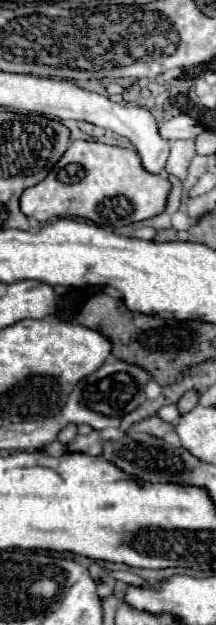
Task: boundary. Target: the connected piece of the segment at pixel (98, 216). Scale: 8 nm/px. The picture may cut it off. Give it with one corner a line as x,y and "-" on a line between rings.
72,140
64,156
54,164
48,176
20,198
20,208
28,218
48,222
60,216
88,218
98,226
128,226
160,214
166,206
170,182
146,172
138,154
128,148
116,148
100,142

